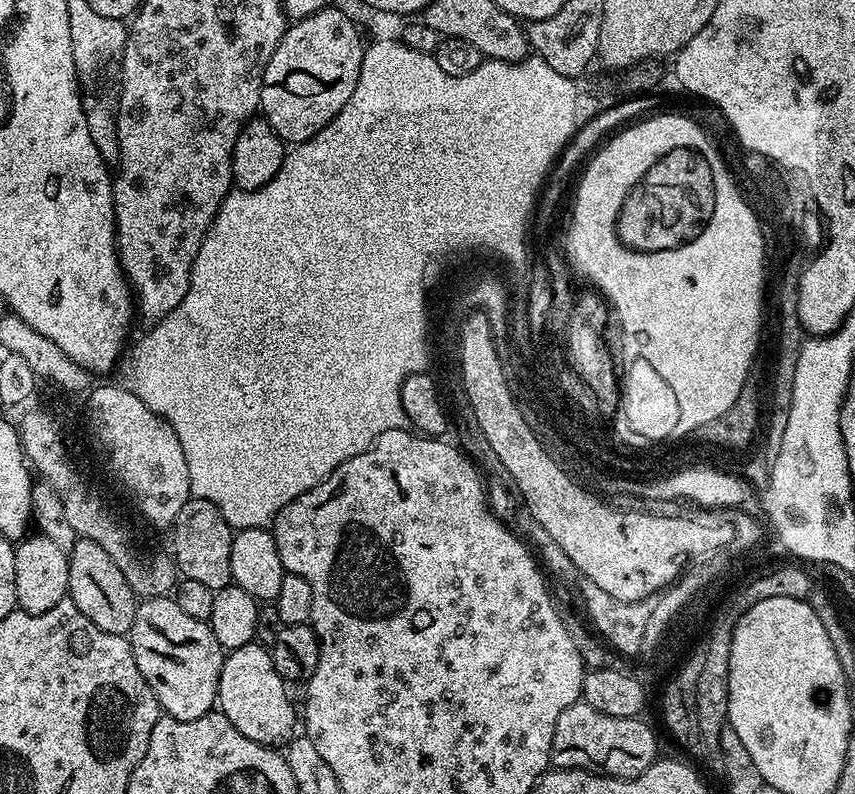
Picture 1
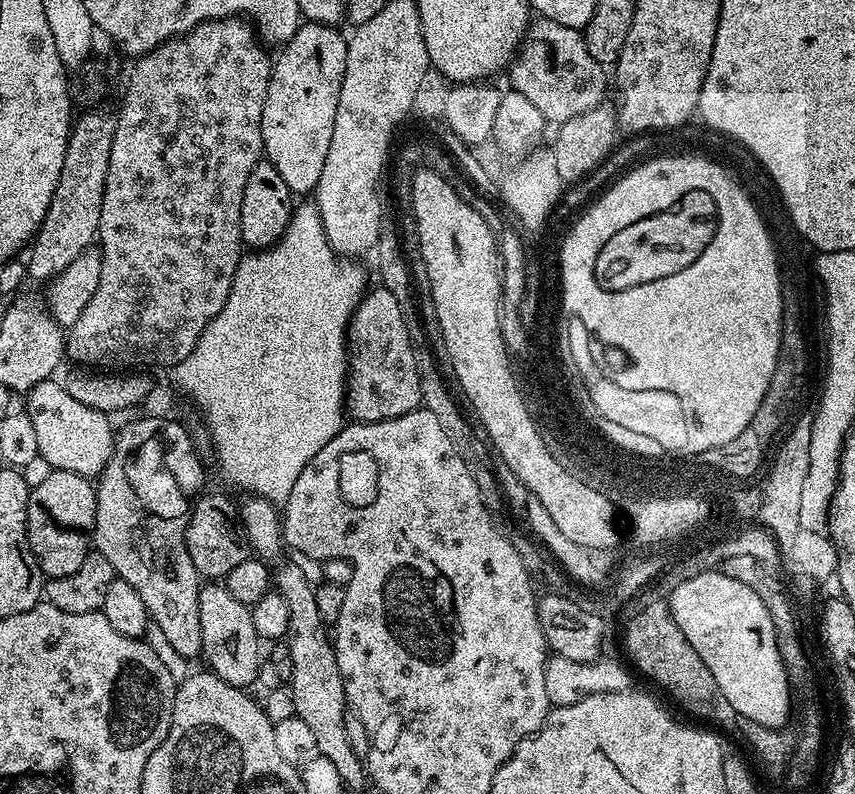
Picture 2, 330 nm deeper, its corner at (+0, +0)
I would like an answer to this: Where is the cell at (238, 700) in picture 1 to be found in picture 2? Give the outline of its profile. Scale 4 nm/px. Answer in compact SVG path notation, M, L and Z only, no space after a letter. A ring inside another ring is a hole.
M208 582L200 589L200 621L202 622L202 642L204 650L203 659L208 659L207 667L215 672L218 678L222 678L228 684L233 684L236 688L247 689L248 684L257 683L262 657L260 657L260 647L262 641L260 635L254 630L252 622L252 609L249 605L238 602L230 590L224 588L223 583Z

